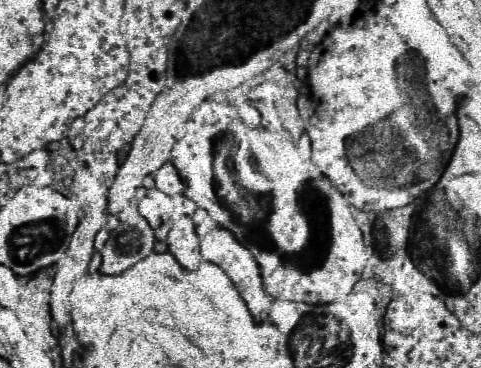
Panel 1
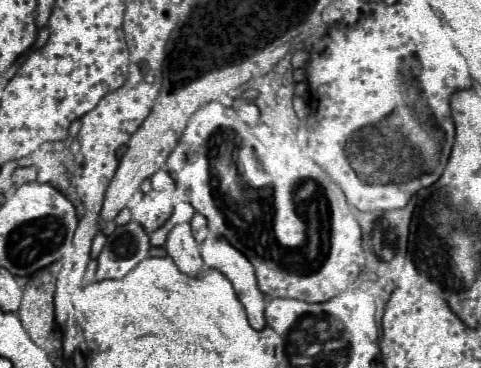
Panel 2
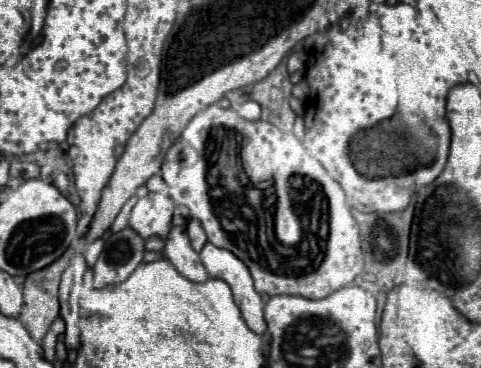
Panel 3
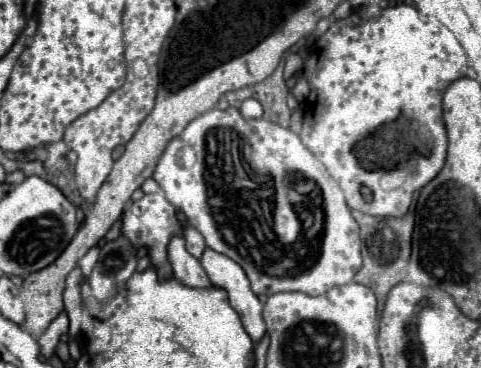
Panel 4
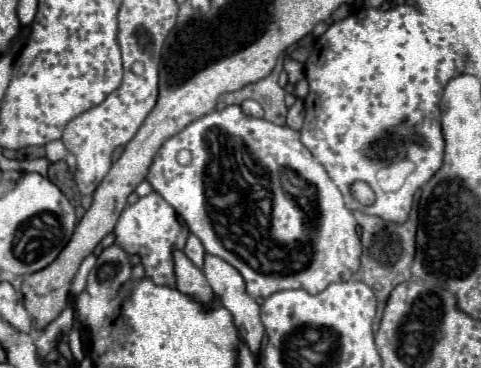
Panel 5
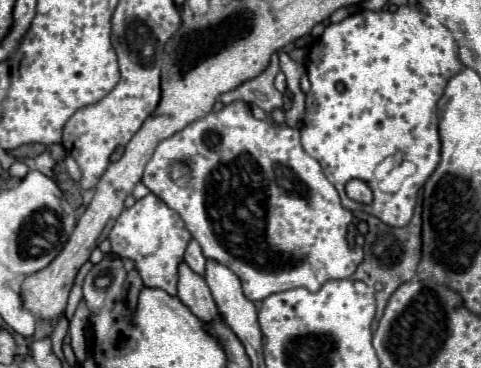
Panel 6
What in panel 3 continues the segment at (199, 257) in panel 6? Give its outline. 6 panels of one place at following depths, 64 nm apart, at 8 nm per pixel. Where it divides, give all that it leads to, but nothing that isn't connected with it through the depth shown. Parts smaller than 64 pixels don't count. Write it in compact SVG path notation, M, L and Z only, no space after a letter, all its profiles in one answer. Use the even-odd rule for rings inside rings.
M190 220L190 224L188 224L188 236L192 240L192 248L196 252L200 252L202 246L206 244L206 232L204 232L200 220Z

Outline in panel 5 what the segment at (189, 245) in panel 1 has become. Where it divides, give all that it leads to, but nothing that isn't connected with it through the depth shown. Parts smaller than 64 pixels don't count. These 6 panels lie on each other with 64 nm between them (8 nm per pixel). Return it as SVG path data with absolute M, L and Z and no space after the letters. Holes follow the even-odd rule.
M174 250L174 272L176 272L176 286L184 294L192 294L200 302L212 302L214 292L204 278L204 272L184 256L182 250Z

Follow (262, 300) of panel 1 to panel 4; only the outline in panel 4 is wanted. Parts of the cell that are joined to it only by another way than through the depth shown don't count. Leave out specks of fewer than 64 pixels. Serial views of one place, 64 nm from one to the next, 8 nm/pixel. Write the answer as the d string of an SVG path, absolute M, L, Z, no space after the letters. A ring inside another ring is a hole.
M212 248L204 250L200 262L210 282L228 292L230 304L240 314L246 332L252 336L254 342L258 342L266 332L266 324L262 320L262 302L252 292L246 272L232 258Z

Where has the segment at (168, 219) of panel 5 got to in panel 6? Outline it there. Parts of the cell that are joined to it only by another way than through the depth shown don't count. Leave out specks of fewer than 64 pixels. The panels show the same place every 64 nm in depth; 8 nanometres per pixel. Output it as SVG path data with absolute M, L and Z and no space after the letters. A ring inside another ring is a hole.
M148 194L136 200L132 208L126 208L118 216L108 238L112 242L112 252L136 262L136 270L140 272L146 286L162 288L168 294L176 294L178 264L192 238L178 212L168 208L156 194Z

